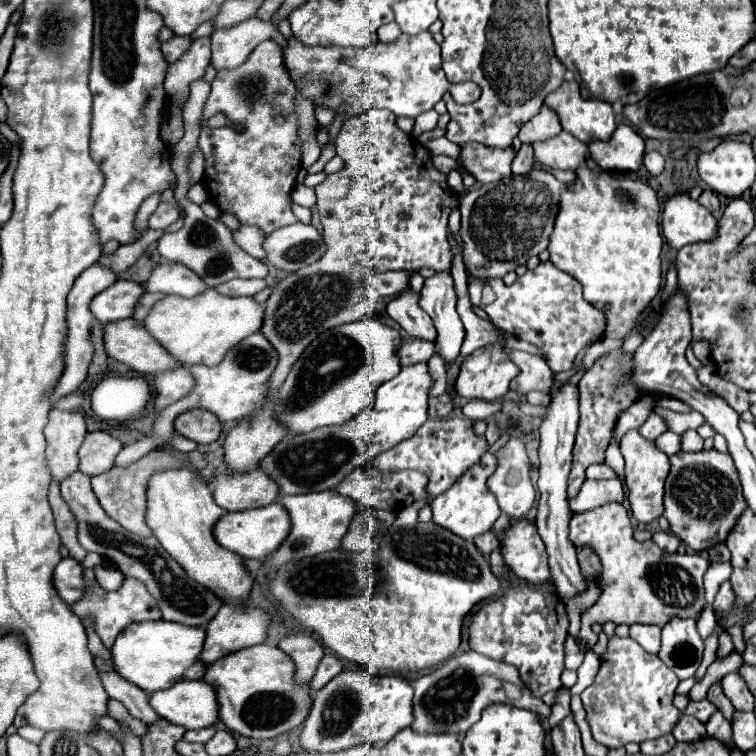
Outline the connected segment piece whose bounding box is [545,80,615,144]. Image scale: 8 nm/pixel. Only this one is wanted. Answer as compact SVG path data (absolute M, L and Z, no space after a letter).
M565 80L555 92L551 92L545 100L545 106L549 106L551 110L557 112L559 122L563 126L565 132L571 132L577 140L583 140L585 144L593 142L593 140L609 140L611 132L615 130L615 114L611 104L603 102L603 100L591 100L591 98L583 98L581 96L581 88L575 80Z

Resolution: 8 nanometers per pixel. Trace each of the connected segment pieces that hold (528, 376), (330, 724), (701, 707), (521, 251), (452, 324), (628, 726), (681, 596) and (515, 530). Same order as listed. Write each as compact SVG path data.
M507 350L511 360L521 368L519 376L513 378L511 390L517 394L529 394L529 392L543 392L551 394L553 388L553 372L545 364L541 356L529 354L529 352L517 352L517 350Z
M343 670L317 692L311 712L303 722L301 746L315 752L337 752L357 744L385 744L415 720L411 700L411 678L407 676L373 676L365 670Z
M701 700L701 702L689 702L687 704L687 710L685 710L687 714L691 714L691 716L695 716L695 718L699 718L701 722L707 722L715 712L717 712L717 706L715 704L711 704L709 700Z
M529 172L511 174L499 182L483 184L481 188L469 190L461 200L461 238L465 242L465 262L473 276L477 278L503 278L507 272L525 264L531 256L541 254L555 226L555 216L559 214L559 196L567 190L567 184L557 180L553 172Z
M439 272L433 278L425 280L419 306L431 316L437 328L439 336L435 340L435 348L437 354L443 358L445 366L451 366L455 362L455 358L459 356L461 342L465 338L465 328L455 310L455 304L457 296L453 290L451 274Z
M619 636L609 638L609 648L601 656L599 674L597 674L595 682L589 688L585 688L581 694L593 738L607 748L623 748L627 742L641 744L643 740L653 740L663 734L669 734L673 730L677 718L681 716L679 710L673 706L673 696L675 696L677 684L679 684L679 678L659 660L659 656L649 654L631 638L619 638Z
M603 504L599 508L587 510L587 512L573 512L571 514L571 524L569 524L569 536L573 546L579 548L591 548L603 568L599 572L599 576L595 576L597 584L599 584L599 600L581 615L581 627L579 631L579 642L587 646L587 650L592 650L597 641L590 641L590 627L594 624L605 624L605 622L613 622L613 624L657 624L657 626L665 626L667 620L679 616L679 618L693 618L697 620L705 598L703 598L703 574L707 572L707 558L703 558L701 554L669 554L669 552L661 552L651 540L647 542L637 542L631 534L631 522L629 522L629 514L625 510L623 504Z
M519 522L507 530L501 554L513 572L531 584L547 582L551 578L545 544L531 522Z

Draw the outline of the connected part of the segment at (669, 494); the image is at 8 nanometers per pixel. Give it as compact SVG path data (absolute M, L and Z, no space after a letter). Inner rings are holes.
M717 450L677 452L671 456L671 472L665 480L665 512L671 532L693 550L709 550L717 542L725 542L737 516L747 508L739 488L737 468L729 454Z

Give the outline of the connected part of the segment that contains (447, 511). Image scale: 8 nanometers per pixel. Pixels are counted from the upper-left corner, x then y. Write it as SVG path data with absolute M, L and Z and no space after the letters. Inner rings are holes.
M485 452L481 456L479 464L473 464L447 492L433 498L433 502L431 502L433 522L451 530L453 534L457 534L465 540L473 540L475 536L491 530L495 520L501 514L493 492L487 488L487 478L493 474L493 470L495 470L495 458L491 452Z

